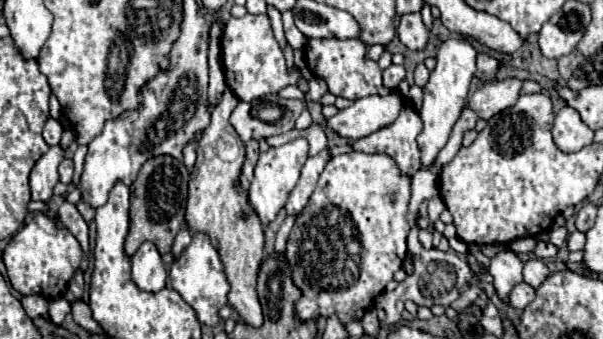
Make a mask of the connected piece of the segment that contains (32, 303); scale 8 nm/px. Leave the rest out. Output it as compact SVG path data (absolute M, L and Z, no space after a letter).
M23 296L21 304L23 304L23 308L25 308L29 318L43 316L45 320L51 320L49 312L47 312L47 300L43 296Z

